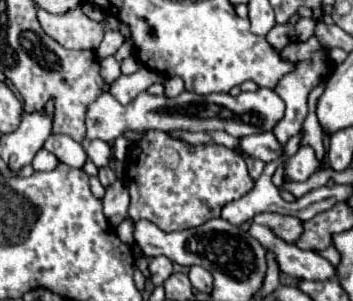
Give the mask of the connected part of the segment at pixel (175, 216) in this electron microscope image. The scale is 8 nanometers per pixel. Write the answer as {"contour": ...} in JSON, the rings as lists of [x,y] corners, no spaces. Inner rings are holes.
{"contour":[[[148,131],[136,141],[134,157],[126,171],[126,185],[130,189],[128,213],[132,221],[148,219],[166,231],[200,227],[200,223],[220,217],[226,203],[240,199],[254,187],[244,159],[234,151],[214,143],[190,145],[164,131]]]}

